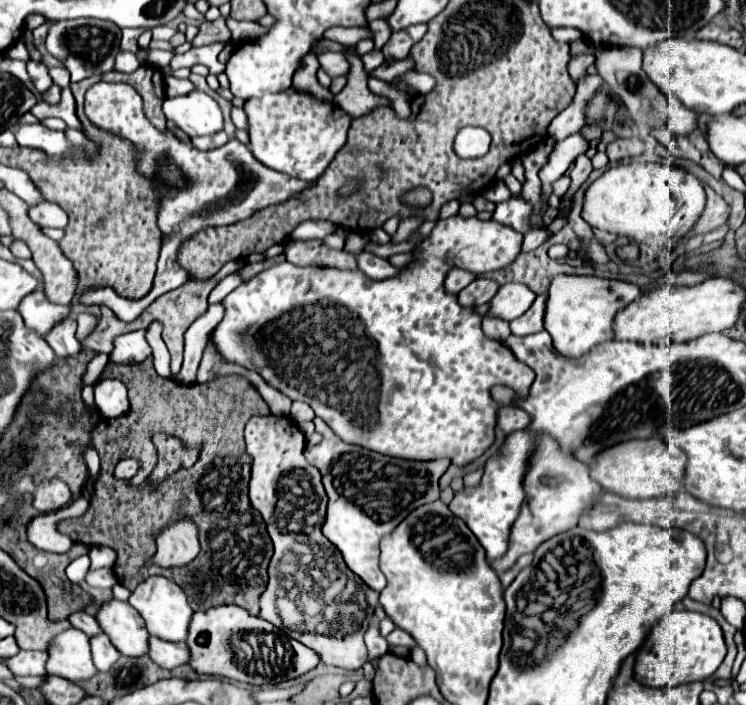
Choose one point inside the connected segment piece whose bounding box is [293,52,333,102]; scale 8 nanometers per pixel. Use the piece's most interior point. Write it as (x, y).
(305, 80)

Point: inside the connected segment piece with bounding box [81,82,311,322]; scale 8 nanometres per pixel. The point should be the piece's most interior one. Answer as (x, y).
(229, 185)

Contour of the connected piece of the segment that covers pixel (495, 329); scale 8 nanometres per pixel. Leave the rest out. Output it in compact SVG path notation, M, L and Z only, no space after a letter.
M485 316L483 318L483 332L499 342L505 342L509 338L509 322L497 318L497 316Z

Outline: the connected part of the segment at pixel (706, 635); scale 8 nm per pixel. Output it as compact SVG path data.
M673 610L649 634L635 662L635 680L653 688L673 688L715 674L727 654L721 626L707 614Z

